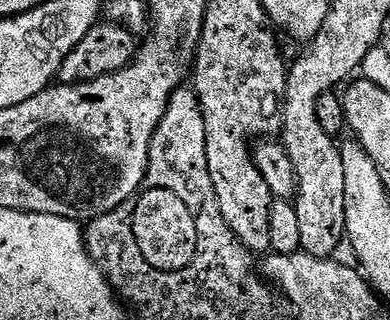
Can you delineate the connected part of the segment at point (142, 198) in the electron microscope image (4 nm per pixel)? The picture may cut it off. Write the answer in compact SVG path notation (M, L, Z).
M149 185L135 195L135 202L130 231L132 240L141 250L141 256L144 257L146 263L155 269L165 270L176 266L176 263L191 259L198 250L196 218L190 212L190 208L186 208L182 196L168 190L166 186Z

